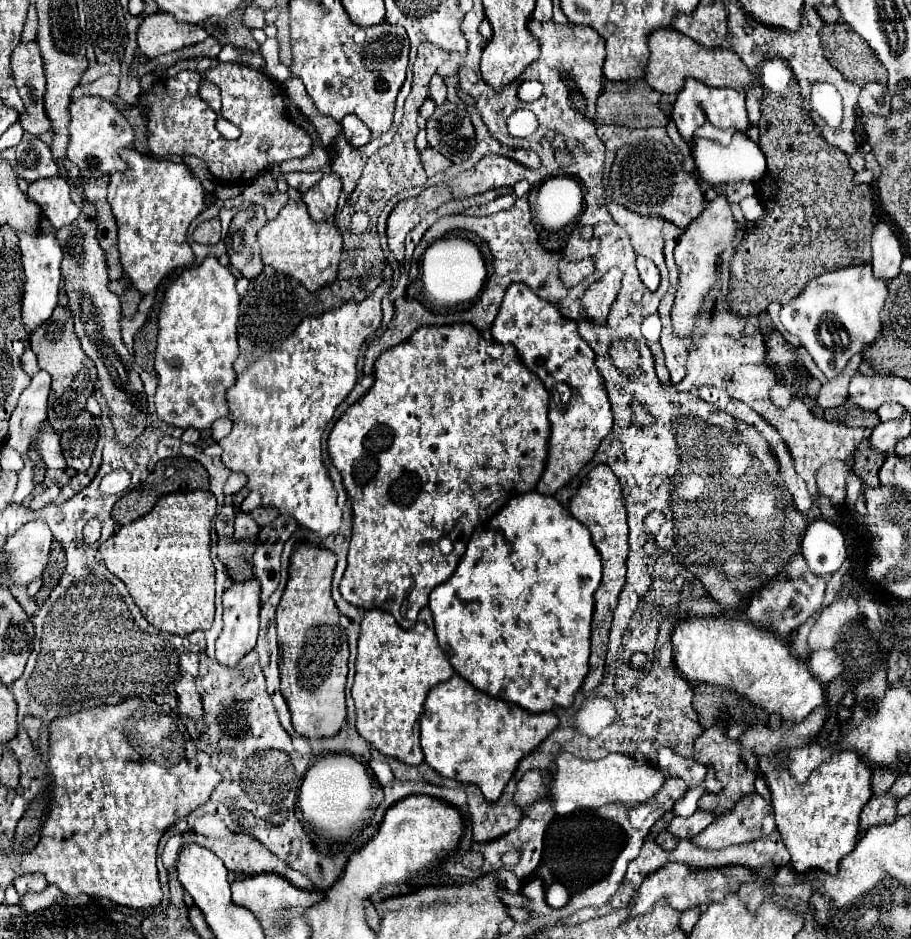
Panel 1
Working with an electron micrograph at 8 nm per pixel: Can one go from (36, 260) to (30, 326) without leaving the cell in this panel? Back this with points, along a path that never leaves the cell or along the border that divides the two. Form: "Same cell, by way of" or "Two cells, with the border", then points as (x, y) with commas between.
Same cell, by way of (36, 293)

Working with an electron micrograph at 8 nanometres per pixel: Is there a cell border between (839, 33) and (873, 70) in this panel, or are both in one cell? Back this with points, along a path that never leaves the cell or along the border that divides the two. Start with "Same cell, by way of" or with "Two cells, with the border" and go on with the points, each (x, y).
Same cell, by way of (859, 47)

